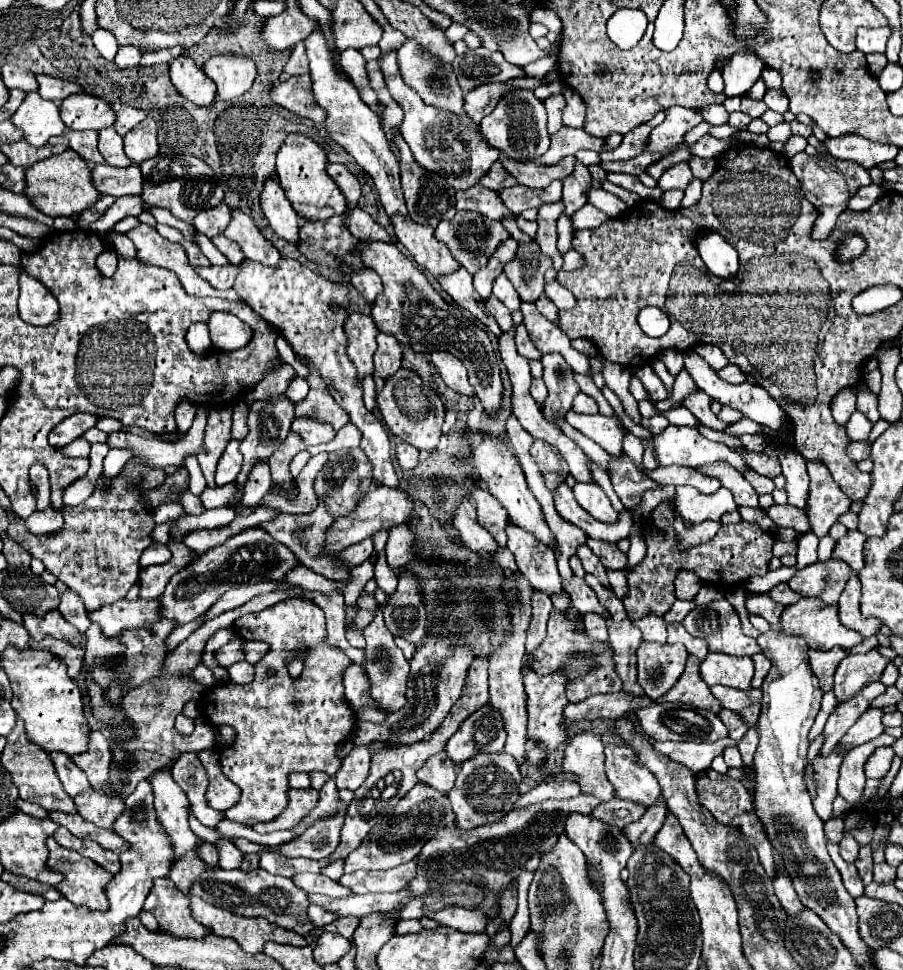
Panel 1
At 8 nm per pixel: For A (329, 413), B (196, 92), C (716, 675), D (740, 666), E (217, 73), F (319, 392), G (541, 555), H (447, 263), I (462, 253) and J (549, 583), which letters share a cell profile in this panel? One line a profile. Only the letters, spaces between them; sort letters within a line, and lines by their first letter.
A F
B
C D
E
G J
H
I

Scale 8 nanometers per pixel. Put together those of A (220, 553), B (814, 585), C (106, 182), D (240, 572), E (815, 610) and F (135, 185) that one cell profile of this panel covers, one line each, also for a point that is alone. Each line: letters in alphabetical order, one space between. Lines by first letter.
A D
B
C F
E

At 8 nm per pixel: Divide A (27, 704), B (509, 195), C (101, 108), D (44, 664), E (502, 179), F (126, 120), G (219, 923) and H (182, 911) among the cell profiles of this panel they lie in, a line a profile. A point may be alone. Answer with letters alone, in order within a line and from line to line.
A D
B
C
E
F
G
H

